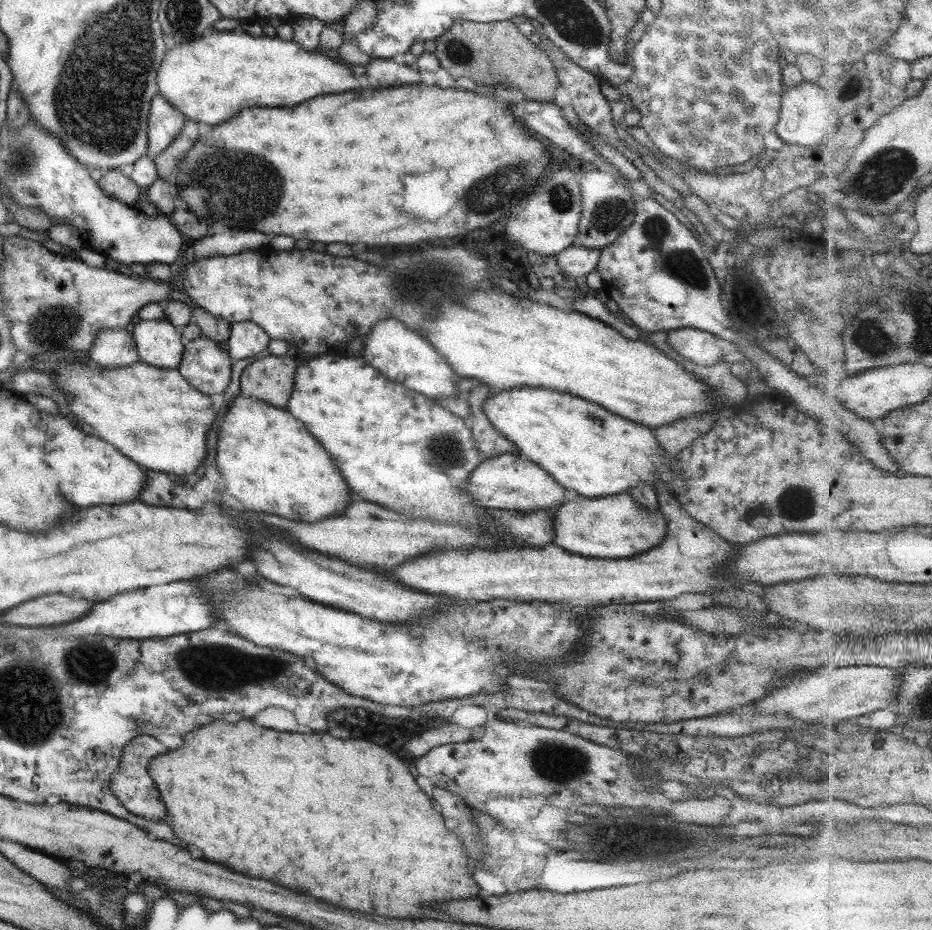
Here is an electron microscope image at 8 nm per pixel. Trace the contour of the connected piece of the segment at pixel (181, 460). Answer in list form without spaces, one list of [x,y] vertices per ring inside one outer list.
[[[139,360],[135,364],[111,370],[98,368],[92,363],[61,363],[52,366],[52,369],[57,375],[51,380],[68,398],[66,406],[69,406],[71,414],[77,420],[89,424],[95,436],[113,444],[123,456],[145,470],[181,477],[196,474],[197,467],[205,456],[204,441],[208,438],[207,432],[217,416],[210,408],[212,404],[209,397],[194,389],[177,369],[155,368]]]

